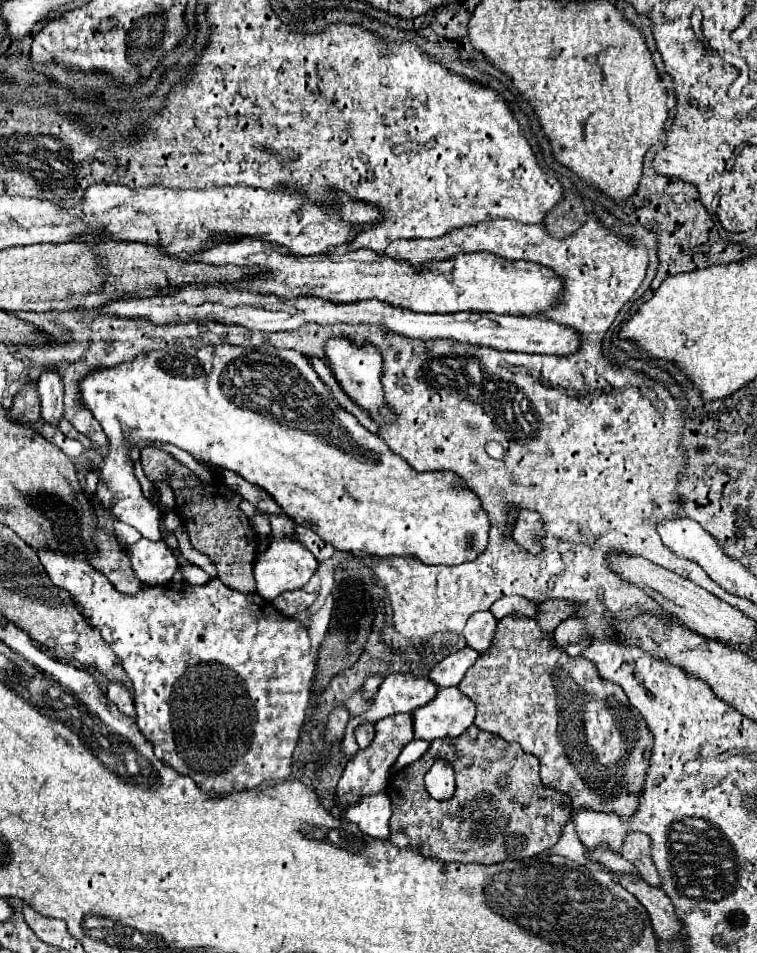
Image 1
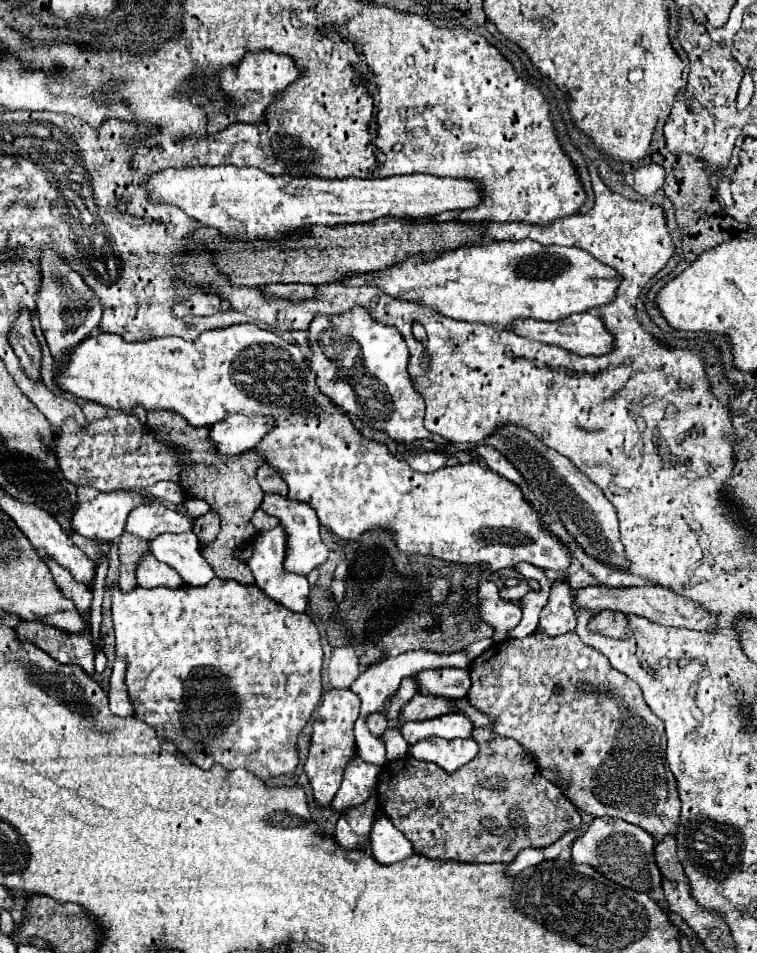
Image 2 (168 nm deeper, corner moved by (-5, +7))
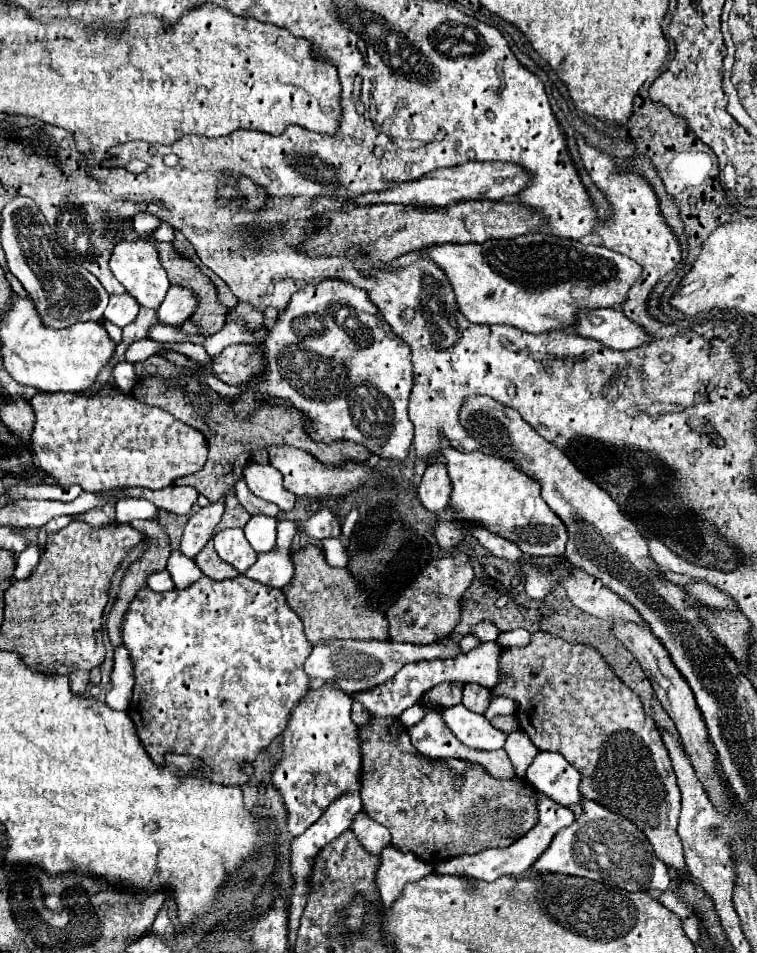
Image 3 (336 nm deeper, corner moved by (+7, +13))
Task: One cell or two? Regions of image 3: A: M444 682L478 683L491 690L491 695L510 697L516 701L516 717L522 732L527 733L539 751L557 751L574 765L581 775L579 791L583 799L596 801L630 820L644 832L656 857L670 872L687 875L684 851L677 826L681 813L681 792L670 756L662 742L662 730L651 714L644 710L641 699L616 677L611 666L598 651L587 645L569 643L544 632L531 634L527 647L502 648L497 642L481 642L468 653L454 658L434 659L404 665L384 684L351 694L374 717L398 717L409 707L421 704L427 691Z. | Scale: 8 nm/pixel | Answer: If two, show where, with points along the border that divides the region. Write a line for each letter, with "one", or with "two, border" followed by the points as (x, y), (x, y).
A: two, border (503, 648), (498, 661), (502, 677), (500, 682), (491, 690)

